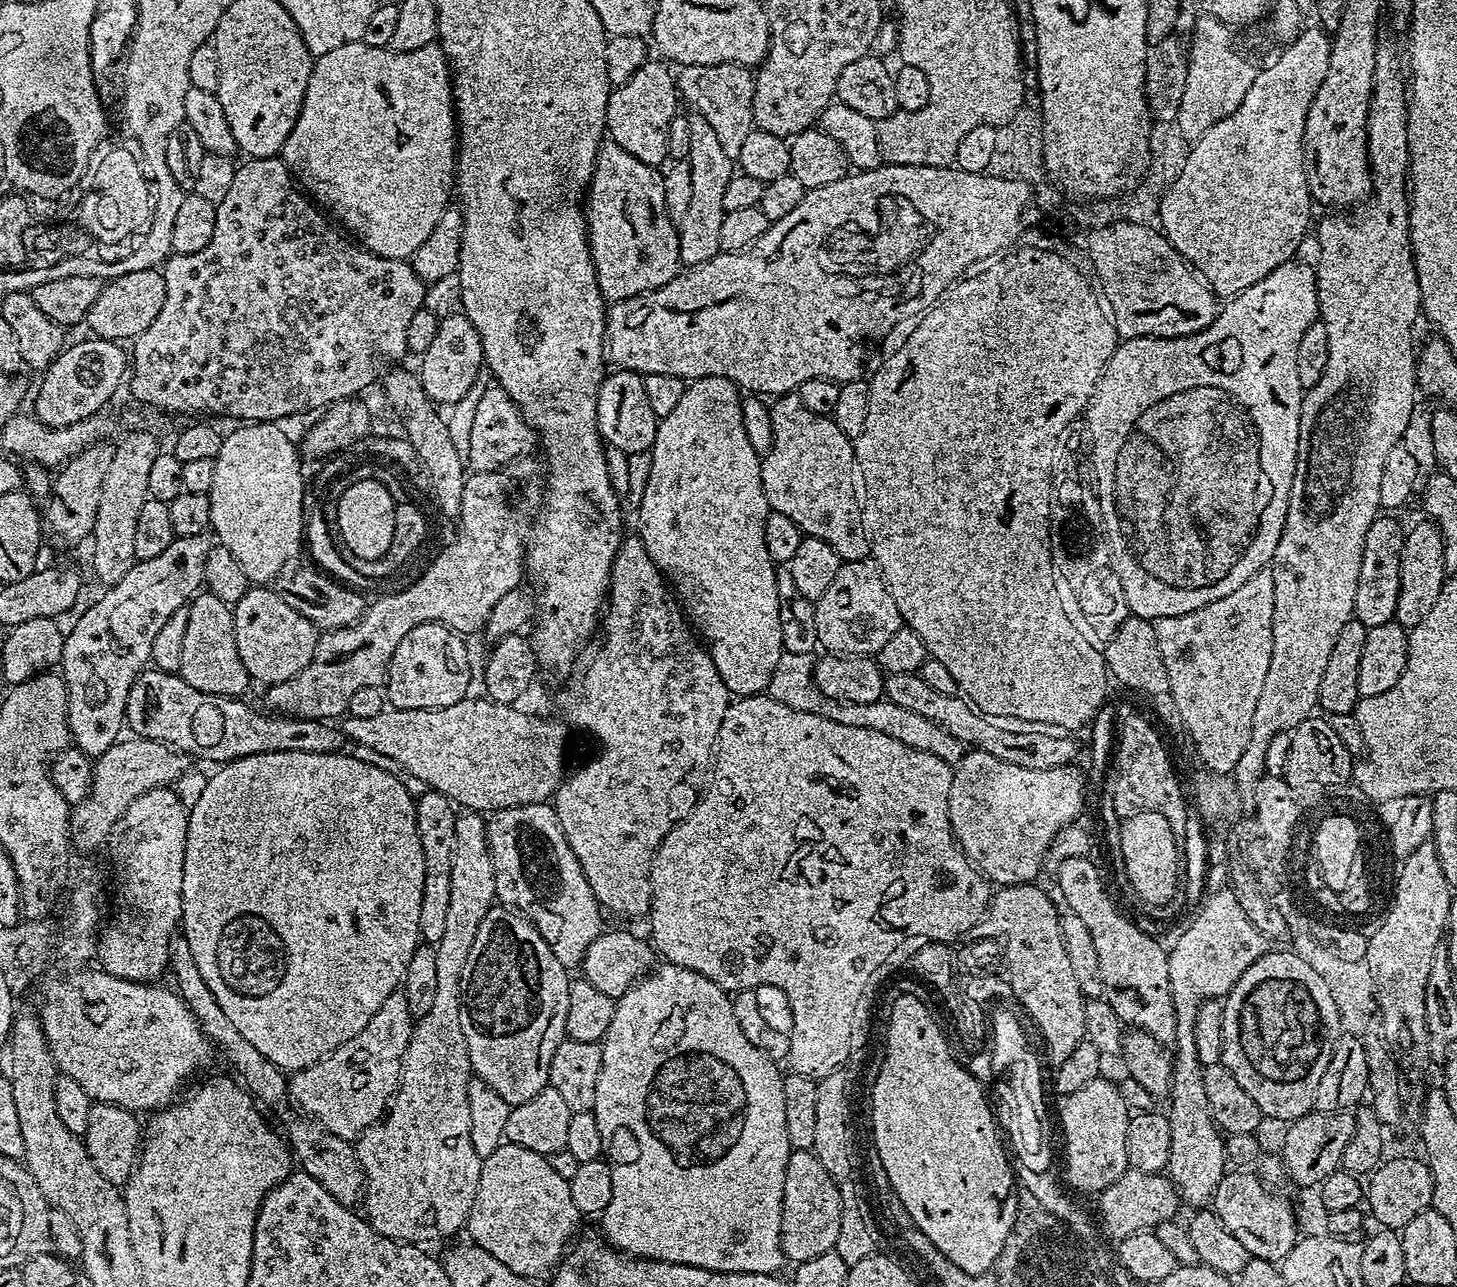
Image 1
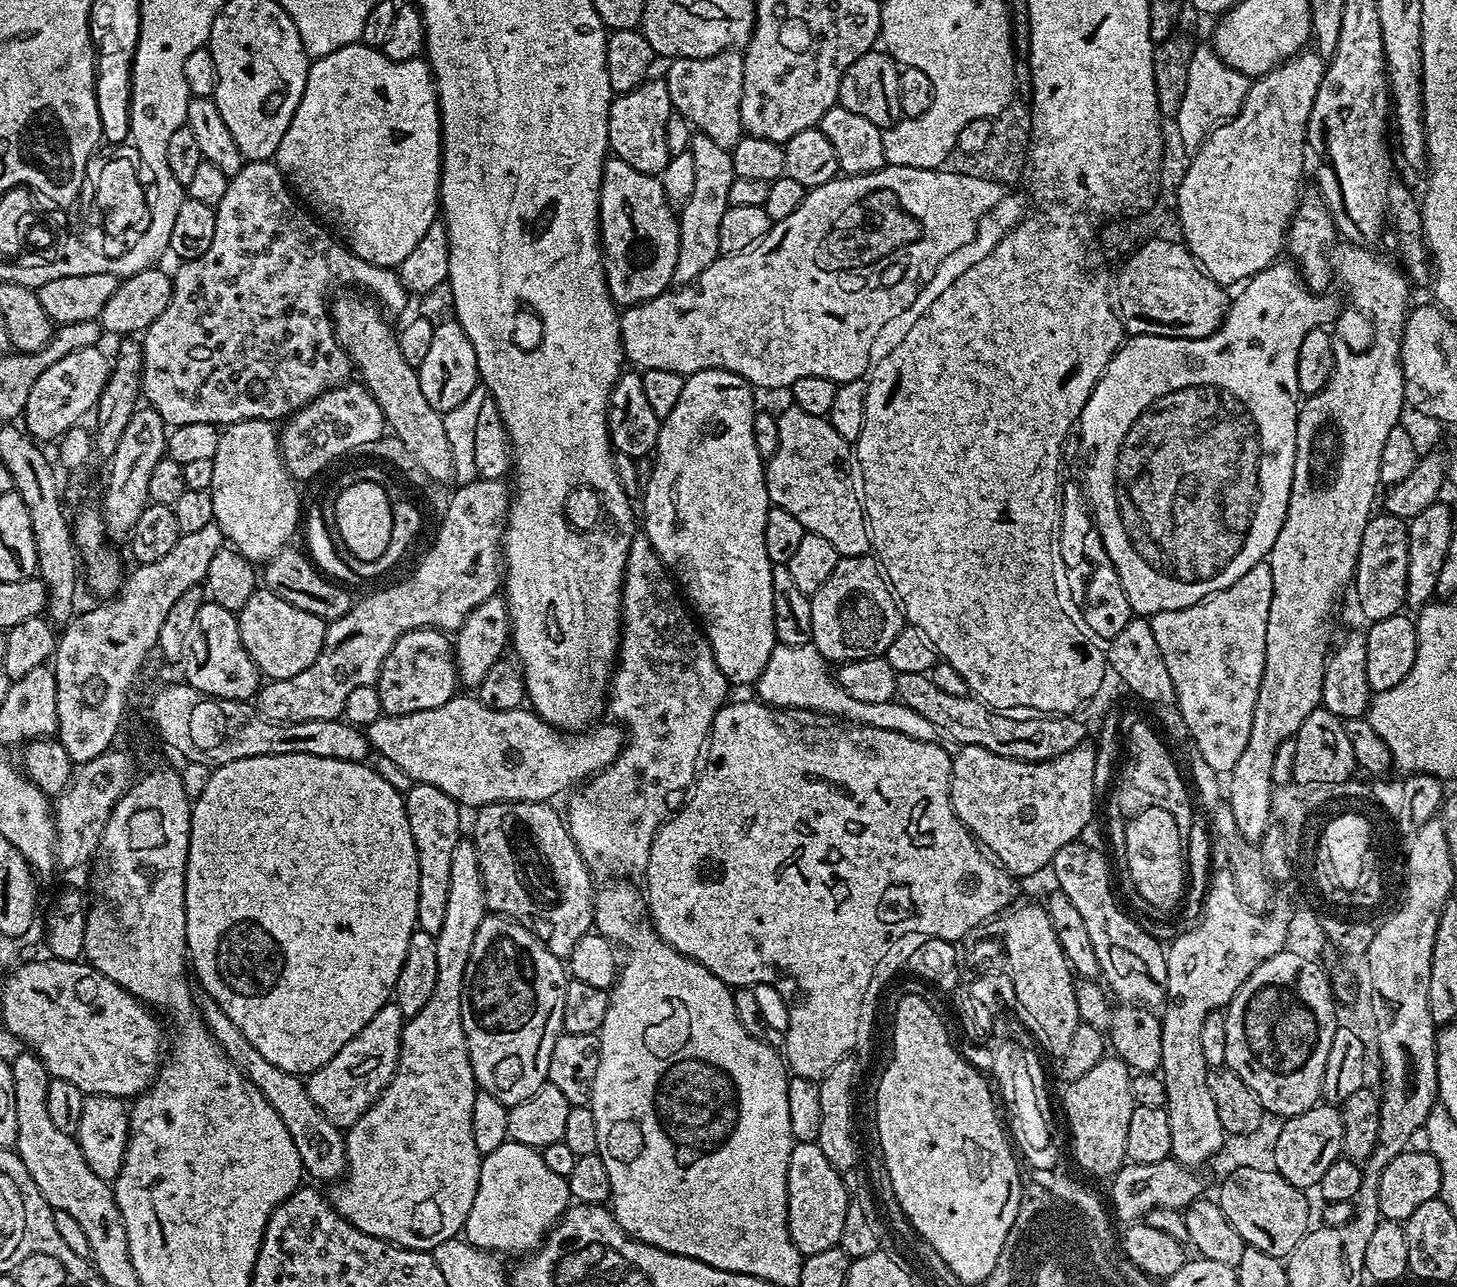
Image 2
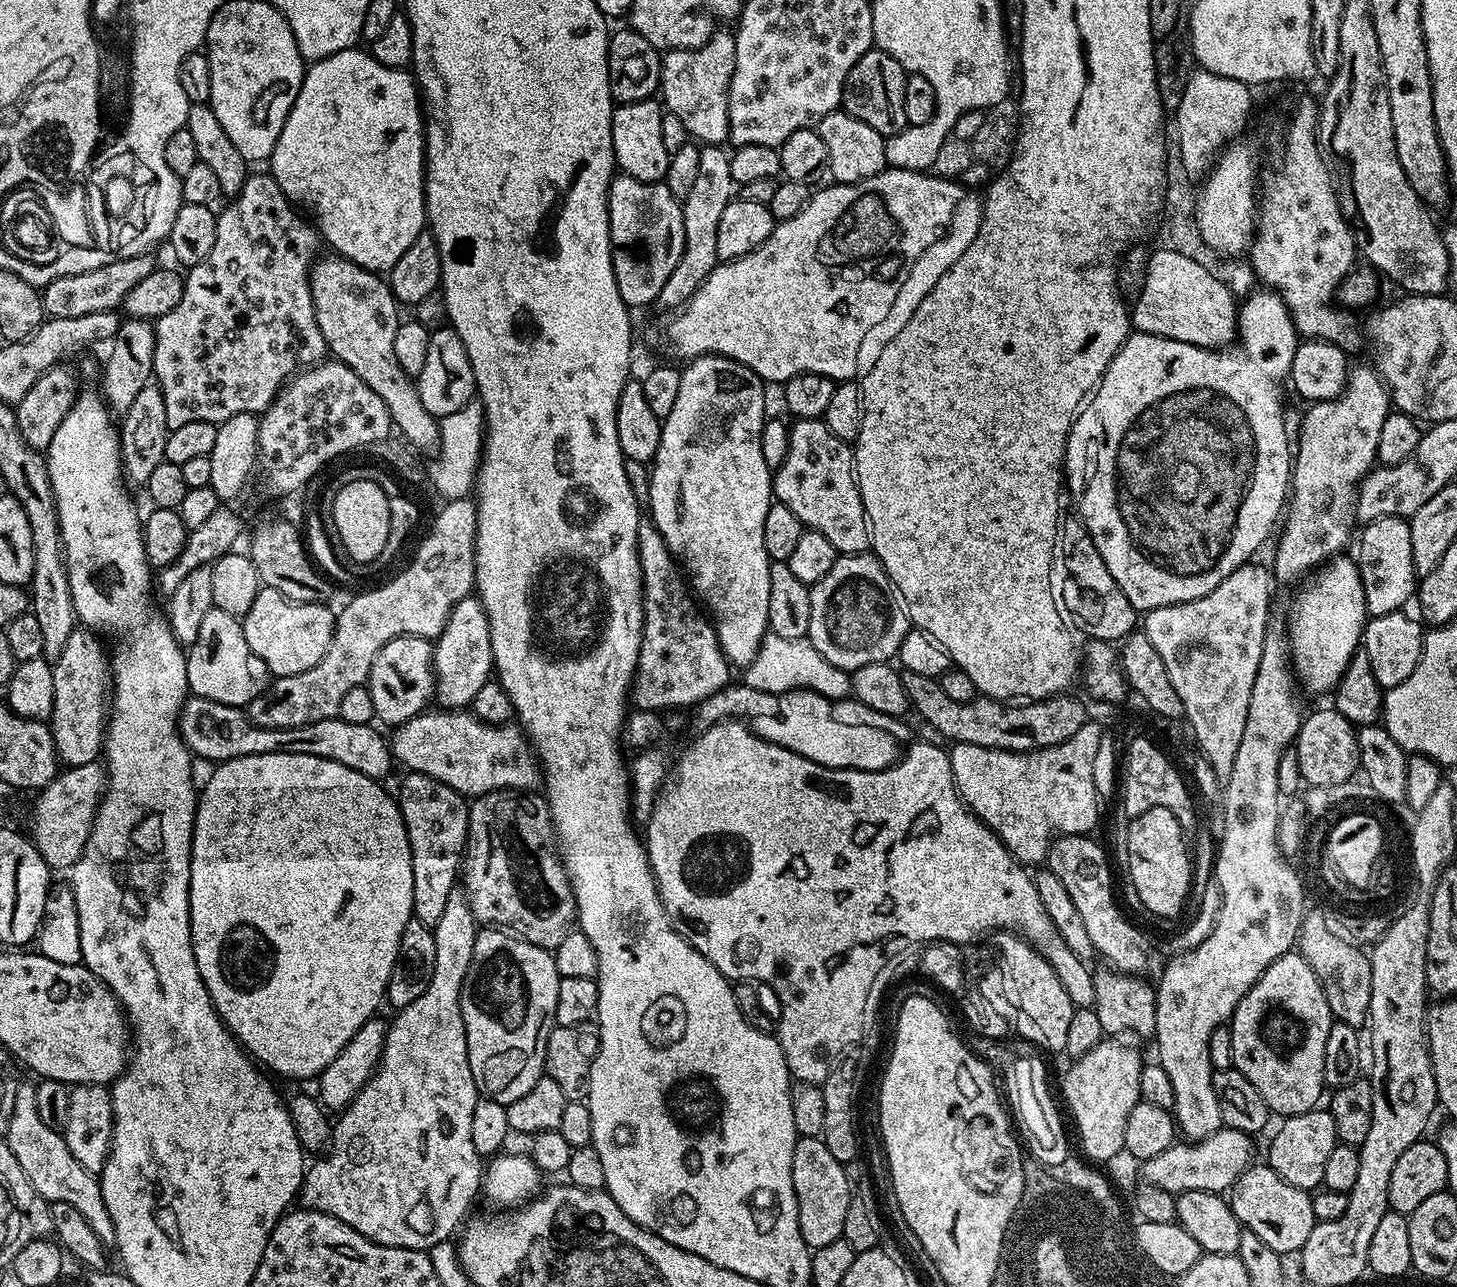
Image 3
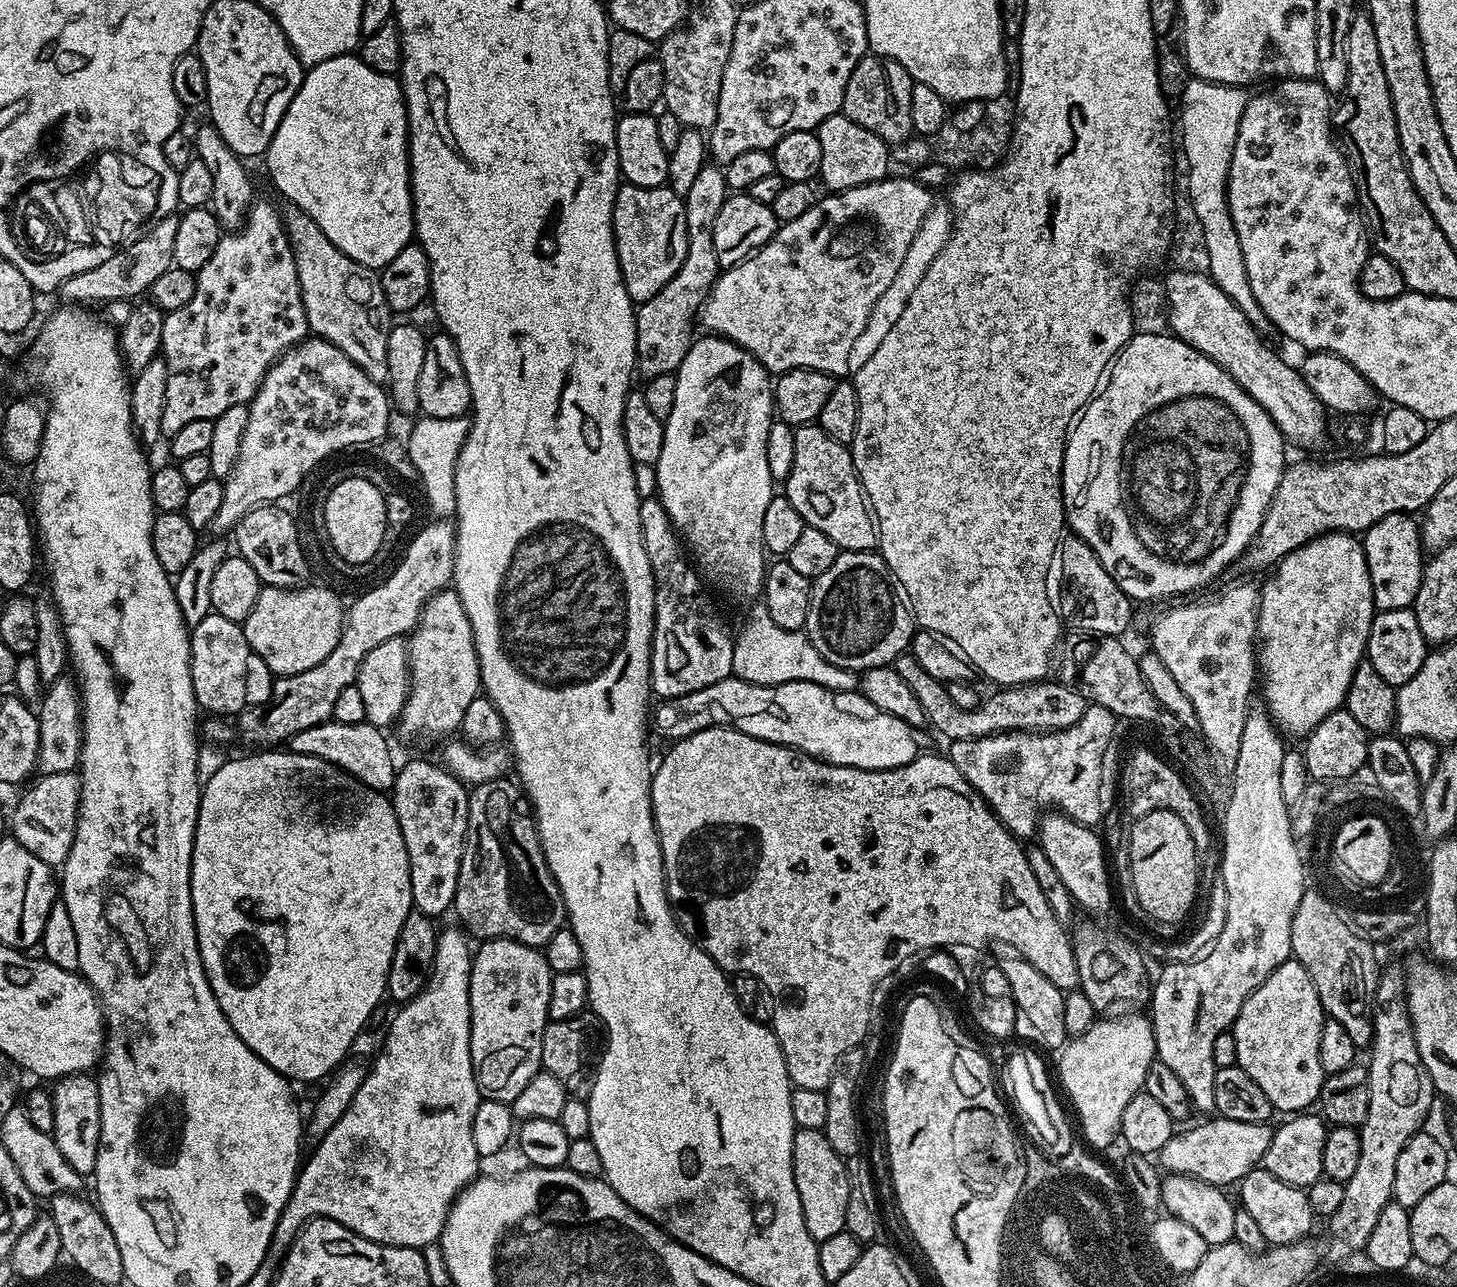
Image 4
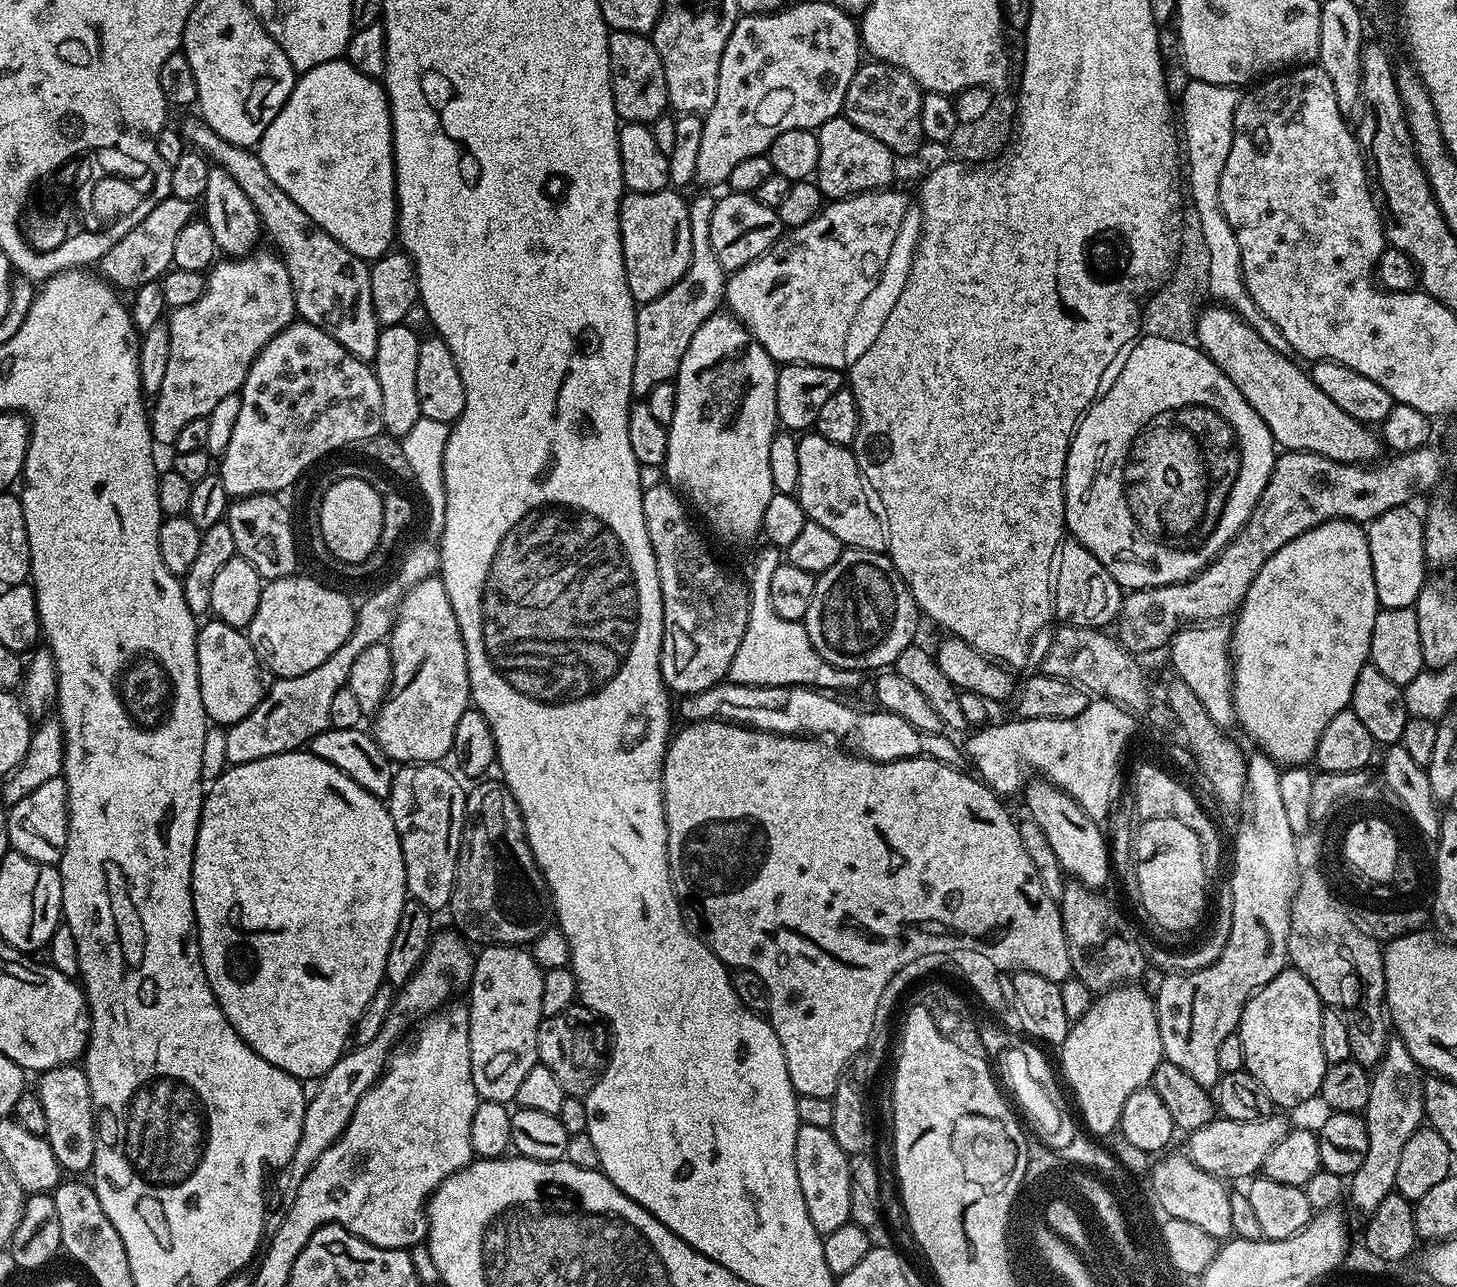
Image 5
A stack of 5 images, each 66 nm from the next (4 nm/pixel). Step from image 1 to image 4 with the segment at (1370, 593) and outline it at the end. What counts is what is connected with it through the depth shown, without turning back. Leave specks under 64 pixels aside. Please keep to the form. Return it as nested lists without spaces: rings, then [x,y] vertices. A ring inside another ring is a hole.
[[[1409,513],[1386,514],[1363,533],[1364,557],[1370,570],[1372,597],[1379,611],[1412,608],[1426,563],[1426,552],[1420,543],[1419,523]]]

